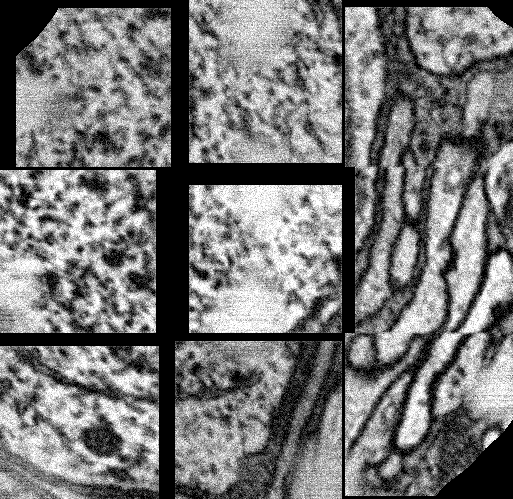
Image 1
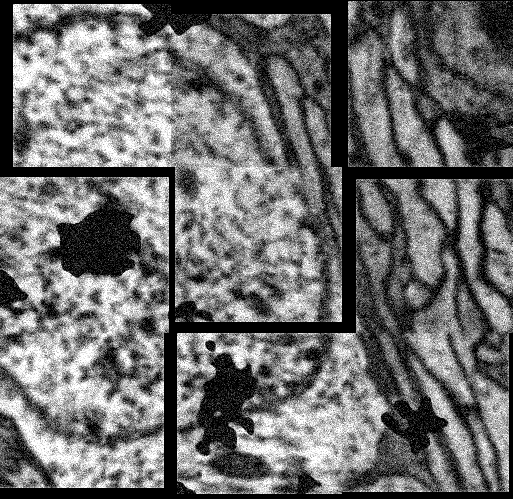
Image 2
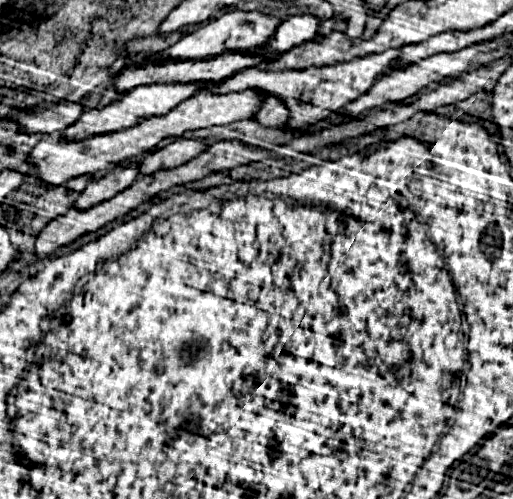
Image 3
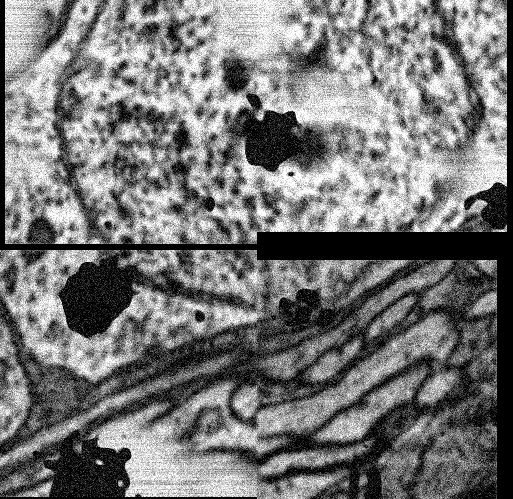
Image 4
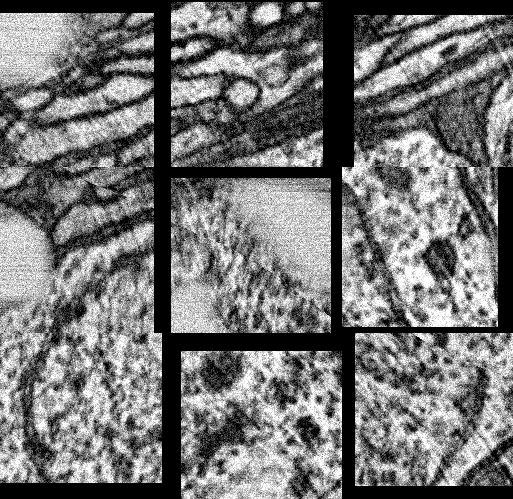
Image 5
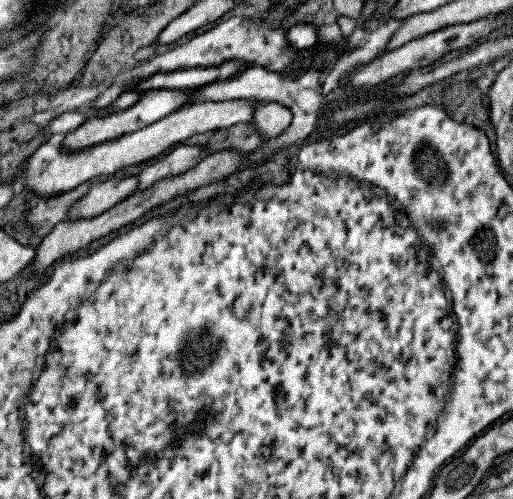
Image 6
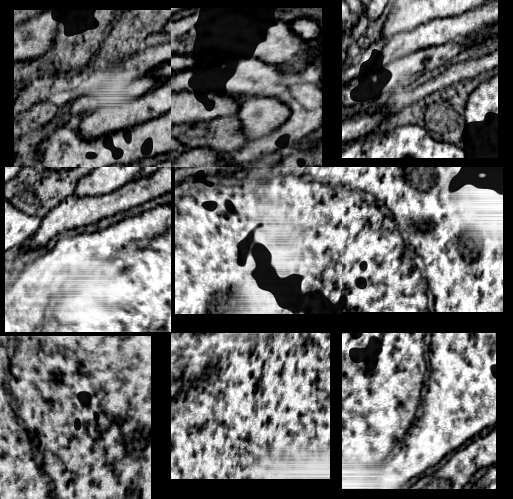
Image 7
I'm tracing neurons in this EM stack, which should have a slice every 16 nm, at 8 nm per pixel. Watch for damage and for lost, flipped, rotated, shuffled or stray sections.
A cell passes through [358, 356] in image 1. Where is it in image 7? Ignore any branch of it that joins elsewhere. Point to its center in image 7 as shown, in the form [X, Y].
[263, 115]

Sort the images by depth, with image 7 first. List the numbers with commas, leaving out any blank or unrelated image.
7, 6, 5, 4, 3, 2, 1

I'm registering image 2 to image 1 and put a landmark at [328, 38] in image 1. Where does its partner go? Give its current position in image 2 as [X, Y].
[171, 74]

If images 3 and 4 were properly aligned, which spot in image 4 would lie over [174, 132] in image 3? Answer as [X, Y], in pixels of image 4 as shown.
[328, 392]

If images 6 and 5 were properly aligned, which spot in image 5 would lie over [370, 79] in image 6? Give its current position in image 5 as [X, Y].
[359, 97]

